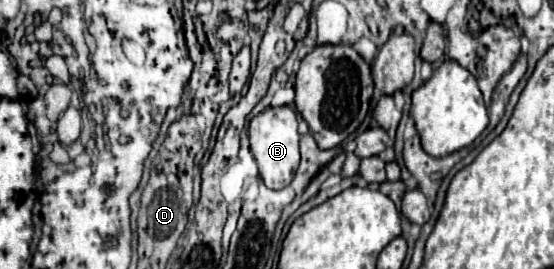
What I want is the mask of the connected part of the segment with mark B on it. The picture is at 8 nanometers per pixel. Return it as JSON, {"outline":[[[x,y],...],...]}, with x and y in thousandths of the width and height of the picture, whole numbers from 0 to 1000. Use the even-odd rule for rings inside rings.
{"outline":[[[520,390],[484,398],[480,413],[473,413],[469,428],[462,428],[451,450],[448,509],[451,509],[455,576],[466,606],[466,628],[469,628],[477,680],[487,703],[516,695],[527,673],[531,636],[538,628],[538,606],[542,606],[542,561],[538,561],[542,494],[538,494],[538,442],[534,442],[531,405]]]}

